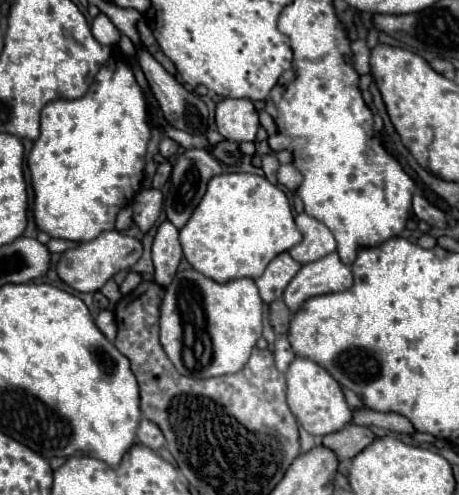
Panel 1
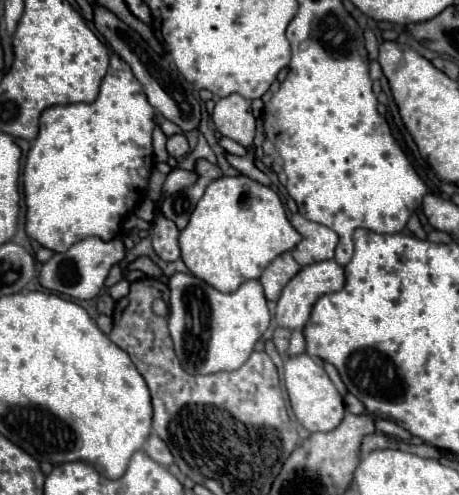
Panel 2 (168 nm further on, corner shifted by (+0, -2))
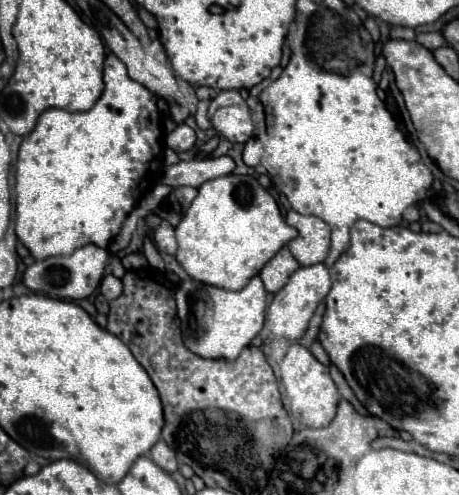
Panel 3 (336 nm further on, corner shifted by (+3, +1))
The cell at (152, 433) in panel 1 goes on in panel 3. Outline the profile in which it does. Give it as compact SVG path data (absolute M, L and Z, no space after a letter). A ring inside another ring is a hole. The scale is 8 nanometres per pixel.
M158 441L152 449L150 449L150 459L162 467L164 471L168 473L174 473L178 469L178 461L176 461L176 453L164 443L164 441Z

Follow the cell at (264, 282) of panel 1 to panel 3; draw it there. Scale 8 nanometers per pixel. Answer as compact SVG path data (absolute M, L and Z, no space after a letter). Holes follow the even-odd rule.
M282 247L260 271L260 277L264 281L264 287L268 293L276 293L280 291L288 277L300 267L300 263L292 257L292 253L288 251L288 247Z

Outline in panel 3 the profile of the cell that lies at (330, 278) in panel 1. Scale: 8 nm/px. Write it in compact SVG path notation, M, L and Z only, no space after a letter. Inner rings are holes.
M324 263L300 267L296 273L292 273L288 283L274 295L274 299L266 311L266 321L270 323L270 331L276 337L284 337L288 341L298 341L306 333L308 321L312 319L318 303L328 295L330 285L332 285L330 271Z

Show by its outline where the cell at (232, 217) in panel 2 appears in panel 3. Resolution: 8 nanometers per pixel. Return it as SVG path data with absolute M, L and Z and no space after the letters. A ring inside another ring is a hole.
M224 175L198 187L198 195L176 227L176 259L184 271L206 285L240 291L260 269L296 237L274 197L248 175Z

